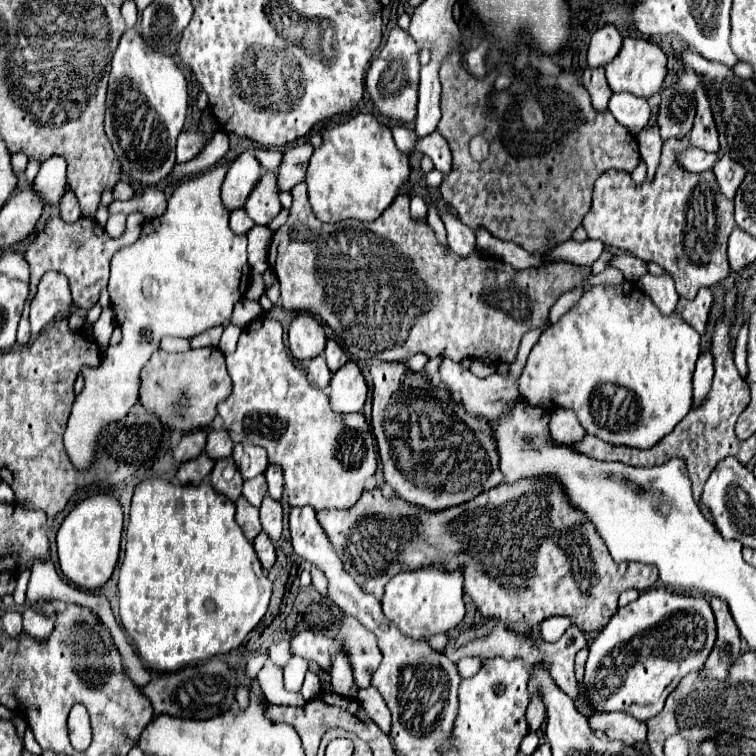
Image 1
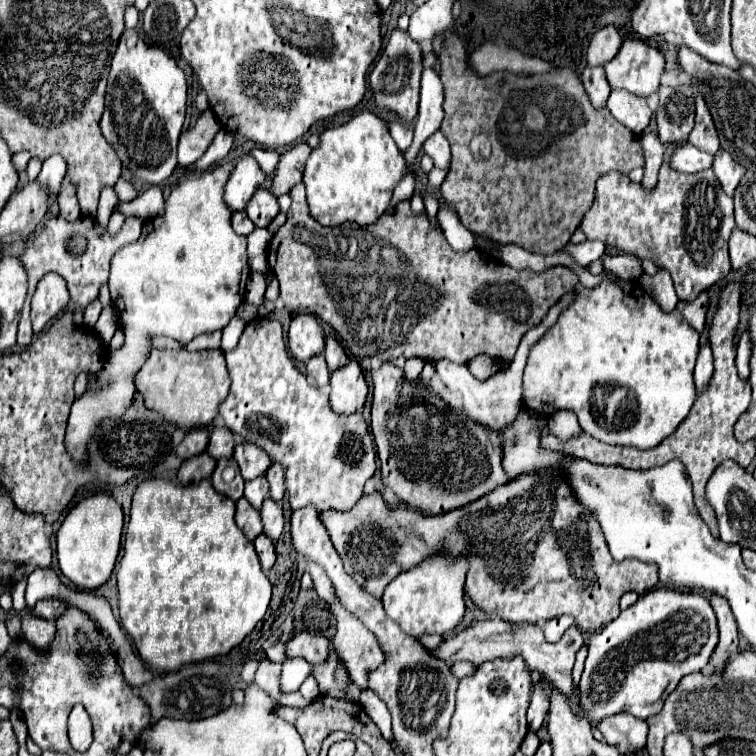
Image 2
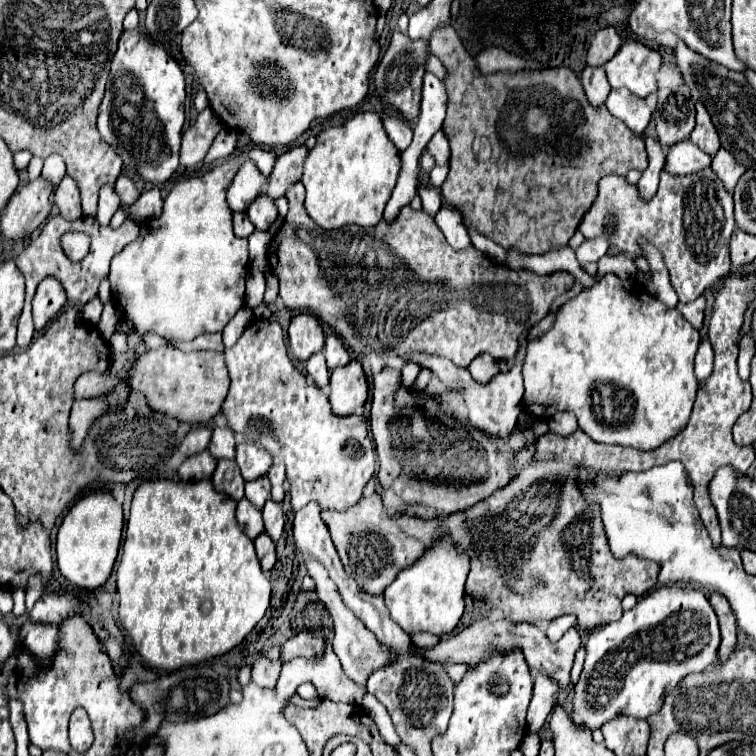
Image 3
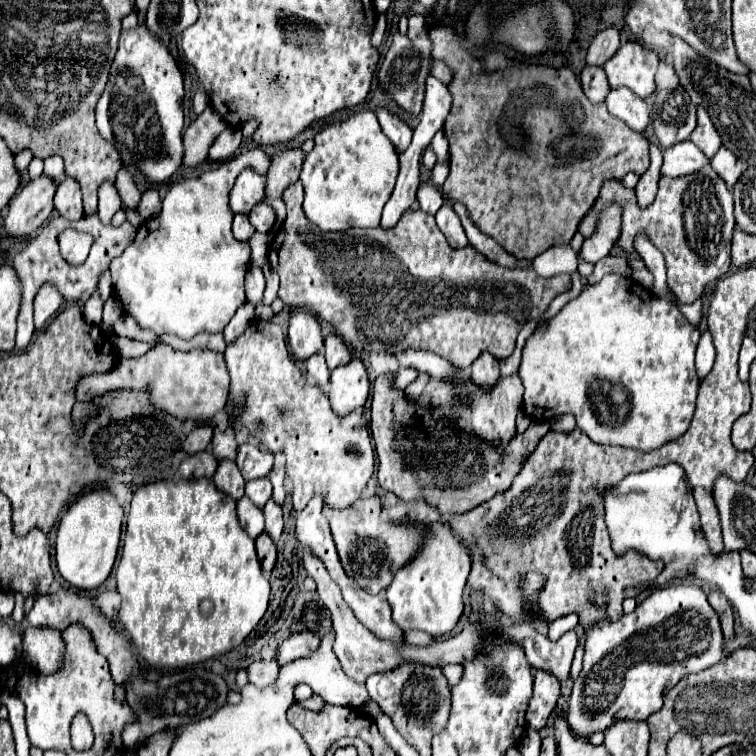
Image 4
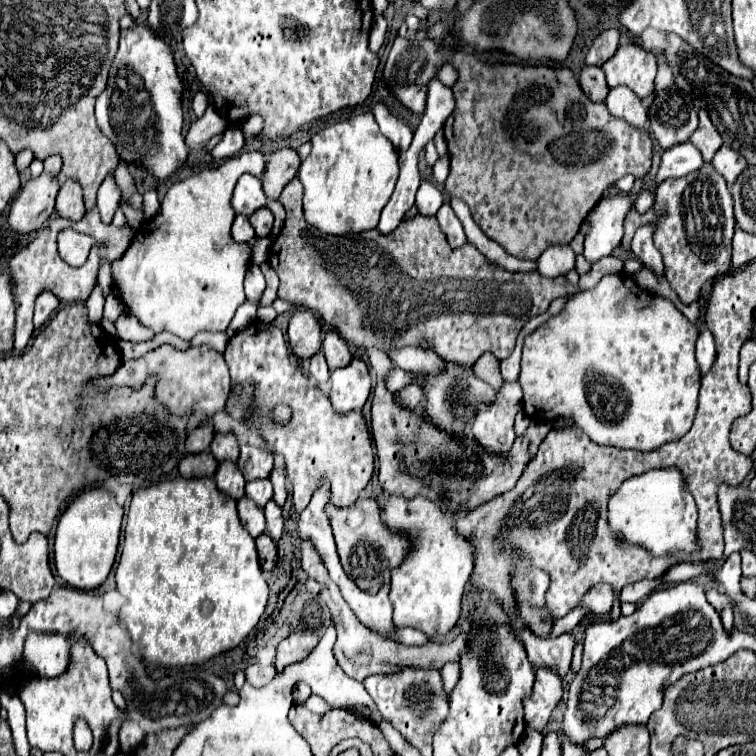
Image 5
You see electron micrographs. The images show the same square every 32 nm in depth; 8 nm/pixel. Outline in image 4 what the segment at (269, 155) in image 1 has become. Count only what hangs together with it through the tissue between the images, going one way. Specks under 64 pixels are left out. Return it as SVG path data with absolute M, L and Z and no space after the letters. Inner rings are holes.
M254 148L236 158L224 160L214 170L176 182L162 202L160 216L144 222L136 240L112 260L110 274L114 294L118 294L124 312L132 316L140 328L154 330L156 334L174 334L184 340L190 340L200 332L222 332L226 328L236 310L244 304L244 276L250 264L248 242L232 236L234 212L228 206L228 192L242 168L252 166L256 172L268 174L270 164L270 156L264 150Z

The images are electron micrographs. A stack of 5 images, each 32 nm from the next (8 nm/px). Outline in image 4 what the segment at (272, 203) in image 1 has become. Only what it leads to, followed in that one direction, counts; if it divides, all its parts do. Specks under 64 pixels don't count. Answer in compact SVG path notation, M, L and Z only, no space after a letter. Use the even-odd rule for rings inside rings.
M266 200L256 204L256 208L252 208L252 212L248 216L250 216L252 226L258 232L268 232L272 228L272 224L276 222L276 212L274 212L274 208Z

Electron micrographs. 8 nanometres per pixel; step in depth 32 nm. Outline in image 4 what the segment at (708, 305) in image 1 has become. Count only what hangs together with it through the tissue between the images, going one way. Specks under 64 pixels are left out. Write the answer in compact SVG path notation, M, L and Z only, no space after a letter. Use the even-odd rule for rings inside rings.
M696 300L696 302L692 302L692 304L676 304L678 306L678 310L688 318L688 322L690 324L694 324L694 326L698 326L700 324L700 320L702 320L702 300Z

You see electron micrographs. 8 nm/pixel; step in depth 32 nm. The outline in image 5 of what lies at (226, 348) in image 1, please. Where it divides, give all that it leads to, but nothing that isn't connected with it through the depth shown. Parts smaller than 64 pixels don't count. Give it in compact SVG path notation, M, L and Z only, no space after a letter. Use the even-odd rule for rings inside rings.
M244 302L244 304L236 310L236 314L234 314L230 326L226 328L228 338L240 334L252 320L256 320L256 304L254 304L254 302Z

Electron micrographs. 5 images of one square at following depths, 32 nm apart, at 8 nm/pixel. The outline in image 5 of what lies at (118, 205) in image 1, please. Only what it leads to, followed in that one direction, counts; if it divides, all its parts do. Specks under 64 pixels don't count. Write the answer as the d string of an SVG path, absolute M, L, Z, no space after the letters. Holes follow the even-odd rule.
M150 190L144 194L144 202L142 202L142 214L146 220L150 220L152 216L156 216L160 210L160 200L158 200L158 194L156 190Z

